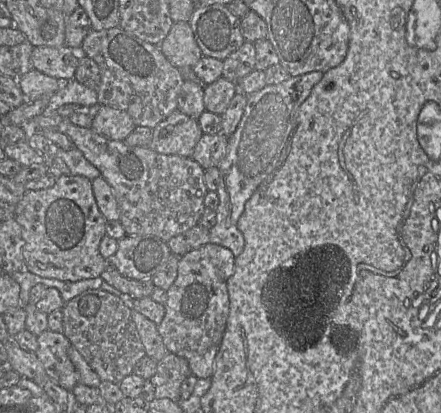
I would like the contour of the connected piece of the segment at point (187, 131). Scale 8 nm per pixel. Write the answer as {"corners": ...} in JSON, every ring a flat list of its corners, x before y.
{"corners":[[177,109,153,128,150,148,160,154,191,158,202,134,198,121]]}

